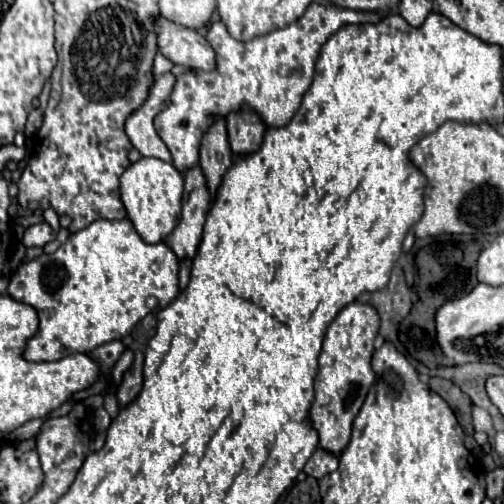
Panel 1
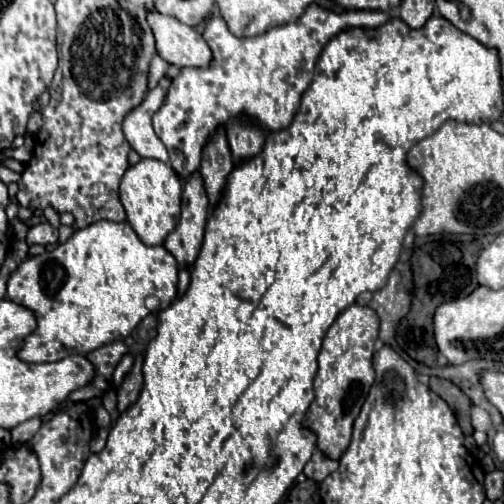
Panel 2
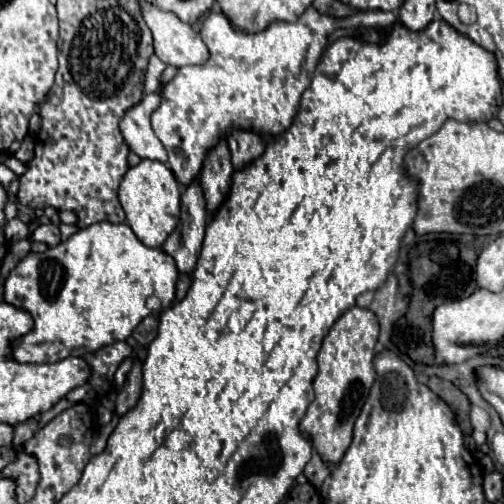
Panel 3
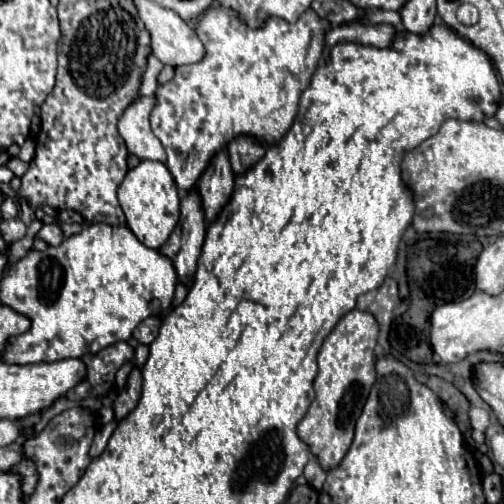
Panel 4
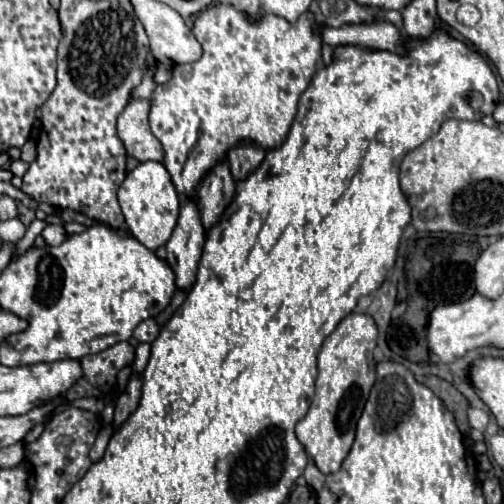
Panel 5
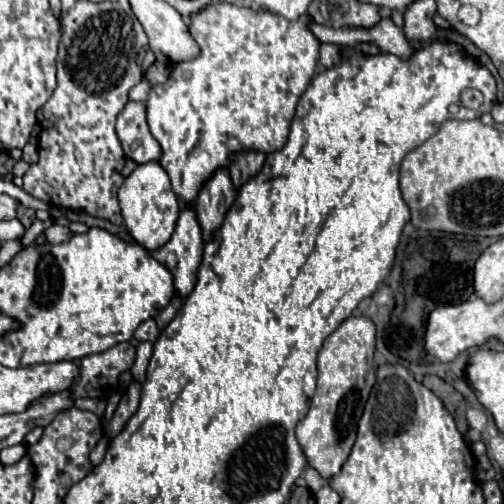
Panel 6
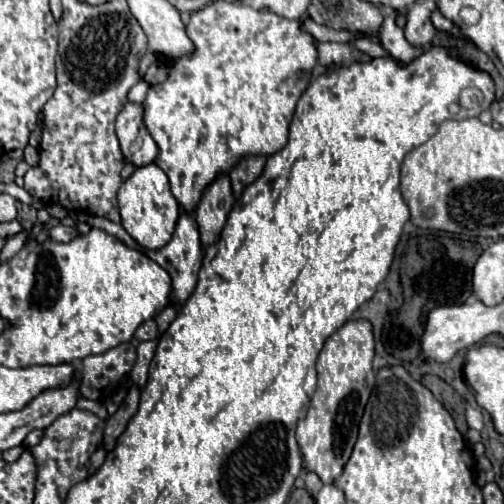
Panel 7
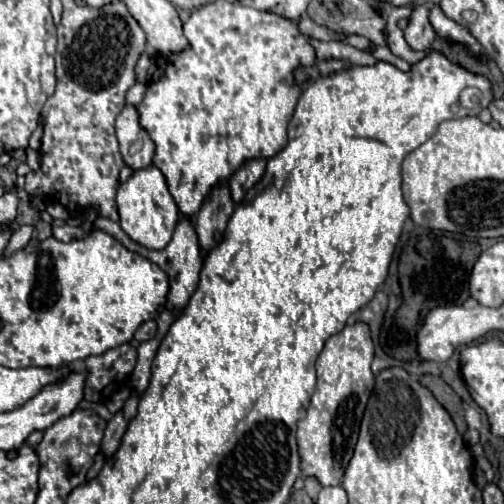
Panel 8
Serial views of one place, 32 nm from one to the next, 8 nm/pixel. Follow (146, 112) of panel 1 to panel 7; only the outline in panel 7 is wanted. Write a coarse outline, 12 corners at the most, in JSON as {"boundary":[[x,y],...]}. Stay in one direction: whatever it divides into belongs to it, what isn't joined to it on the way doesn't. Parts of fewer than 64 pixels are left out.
{"boundary":[[140,104],[116,118],[124,160],[136,168],[156,158],[156,142],[142,124]]}

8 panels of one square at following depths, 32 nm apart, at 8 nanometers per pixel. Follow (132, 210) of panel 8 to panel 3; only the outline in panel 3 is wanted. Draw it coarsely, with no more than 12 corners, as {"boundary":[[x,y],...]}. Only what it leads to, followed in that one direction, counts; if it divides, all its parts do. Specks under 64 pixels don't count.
{"boundary":[[142,160],[118,200],[138,240],[158,248],[180,220],[180,186]]}

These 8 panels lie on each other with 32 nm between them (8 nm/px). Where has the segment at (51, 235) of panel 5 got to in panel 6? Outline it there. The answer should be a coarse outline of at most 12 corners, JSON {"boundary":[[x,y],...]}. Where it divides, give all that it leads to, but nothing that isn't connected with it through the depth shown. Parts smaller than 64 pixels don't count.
{"boundary":[[54,224],[46,228],[46,238],[52,244],[68,242],[72,232],[68,226]]}

